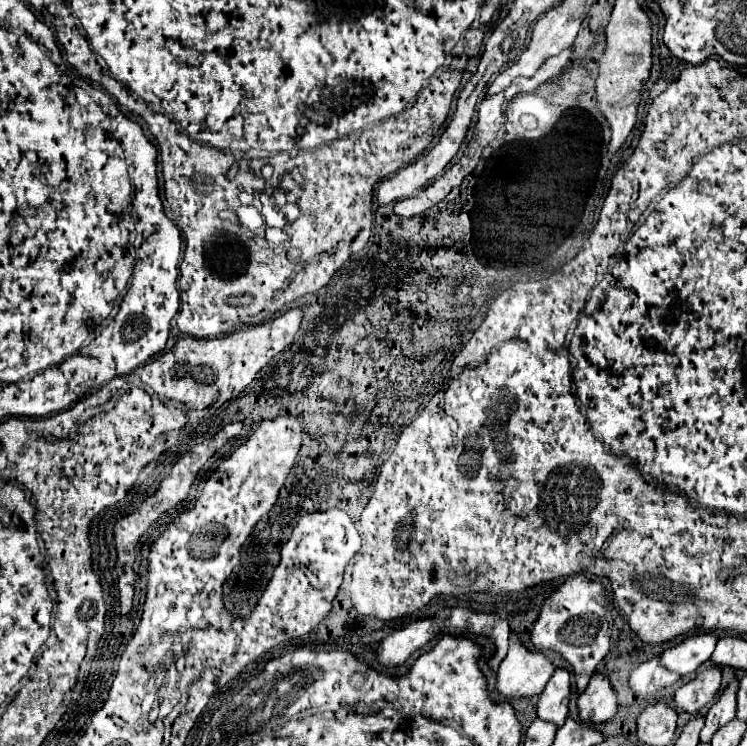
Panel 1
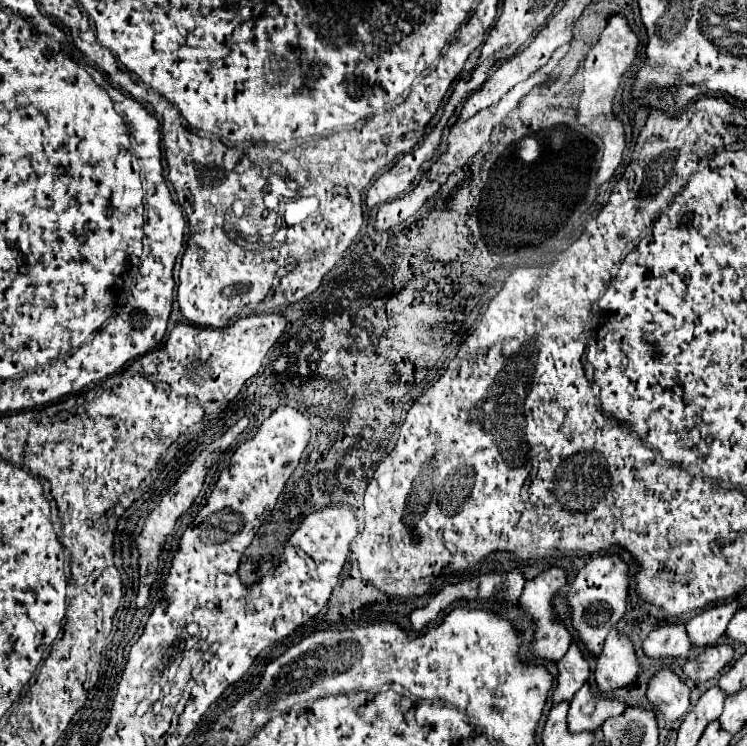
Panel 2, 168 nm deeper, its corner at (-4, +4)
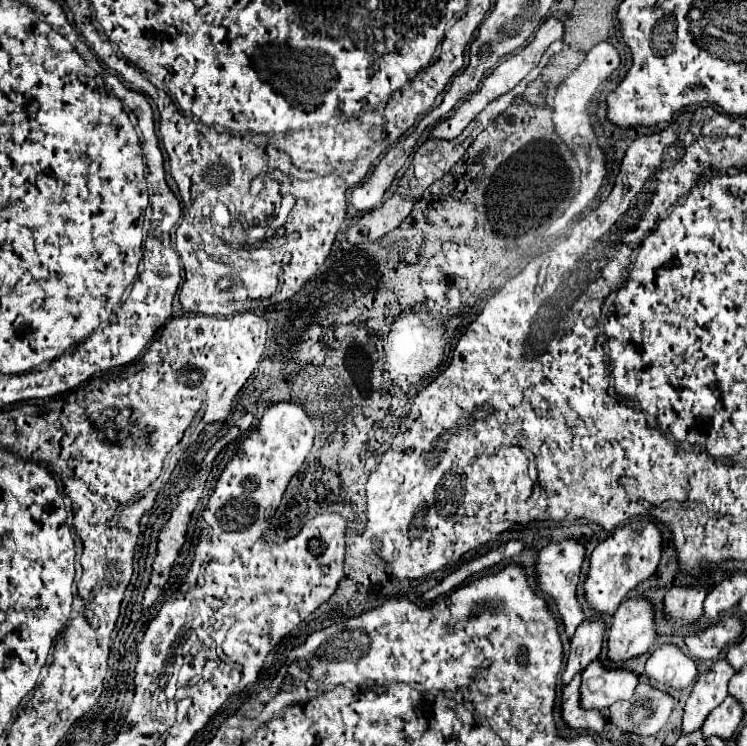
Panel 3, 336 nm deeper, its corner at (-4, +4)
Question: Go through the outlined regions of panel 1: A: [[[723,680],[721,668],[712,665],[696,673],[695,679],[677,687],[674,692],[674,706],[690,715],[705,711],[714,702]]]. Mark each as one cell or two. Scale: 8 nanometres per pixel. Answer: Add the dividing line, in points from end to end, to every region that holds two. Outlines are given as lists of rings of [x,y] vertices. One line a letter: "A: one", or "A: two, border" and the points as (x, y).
A: one

